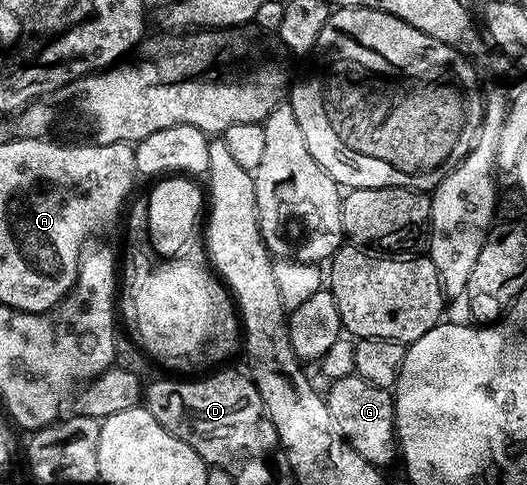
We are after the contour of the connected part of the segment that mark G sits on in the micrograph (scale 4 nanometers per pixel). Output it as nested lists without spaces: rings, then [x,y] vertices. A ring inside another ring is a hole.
[[[356,372],[351,377],[337,381],[331,388],[330,409],[342,436],[367,463],[386,468],[403,449],[400,441],[398,398],[393,387],[383,386]]]

